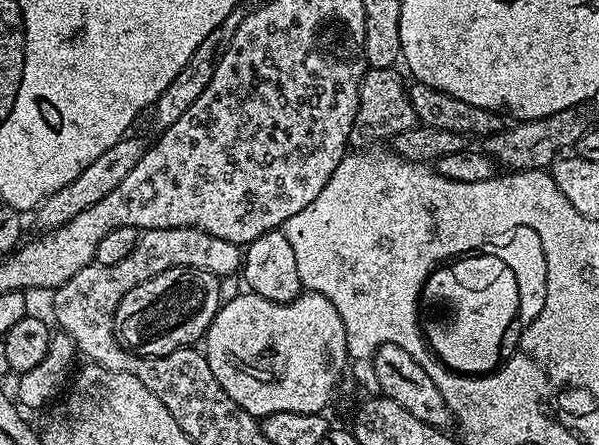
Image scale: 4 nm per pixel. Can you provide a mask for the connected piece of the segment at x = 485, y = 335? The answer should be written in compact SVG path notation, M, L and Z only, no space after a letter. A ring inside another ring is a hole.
M478 256L474 260L466 260L466 264L458 264L458 268L446 268L446 272L438 272L434 280L430 280L430 296L438 296L438 300L446 300L450 308L454 308L454 324L442 332L442 328L434 328L434 344L438 344L438 352L442 348L450 348L450 356L442 359L447 369L462 373L466 368L490 368L494 364L494 352L498 352L498 336L502 336L502 328L506 328L506 320L510 320L510 312L514 312L514 300L518 300L518 292L514 292L514 276L498 264L498 260L482 260ZM458 348L466 348L466 356L458 356Z

